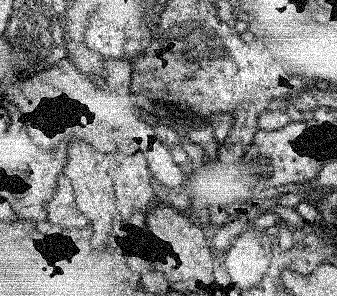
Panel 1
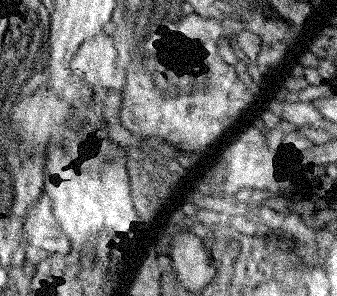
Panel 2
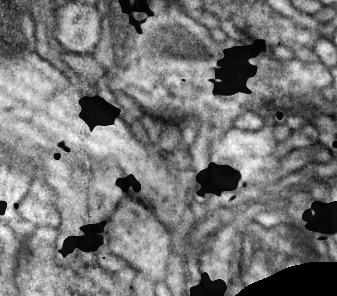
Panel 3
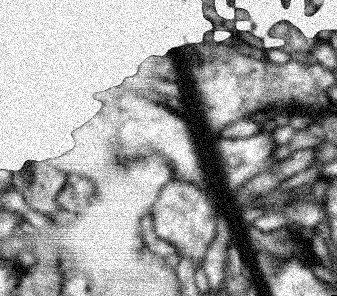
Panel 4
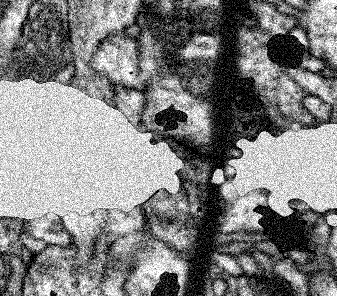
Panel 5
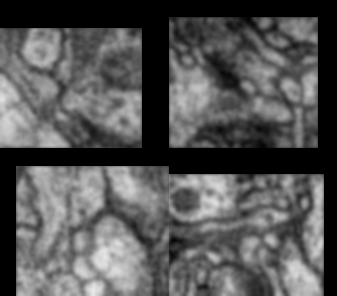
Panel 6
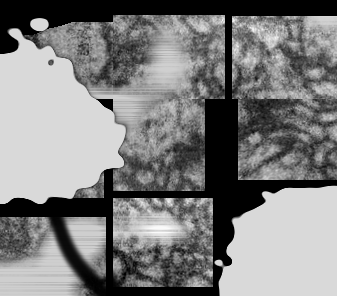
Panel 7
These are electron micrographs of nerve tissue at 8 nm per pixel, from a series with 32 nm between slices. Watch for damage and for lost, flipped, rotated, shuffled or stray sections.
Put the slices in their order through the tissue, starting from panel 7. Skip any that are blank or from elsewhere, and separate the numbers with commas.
7, 2, 5, 1, 6, 3, 4

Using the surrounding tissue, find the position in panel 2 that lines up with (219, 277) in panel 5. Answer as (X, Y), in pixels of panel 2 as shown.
(233, 239)

